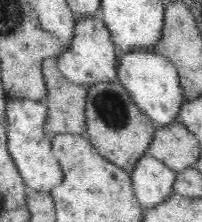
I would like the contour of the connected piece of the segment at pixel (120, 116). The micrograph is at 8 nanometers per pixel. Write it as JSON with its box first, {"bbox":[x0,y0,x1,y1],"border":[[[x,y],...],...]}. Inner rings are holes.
{"bbox":[84,82,156,172],"border":[[[99,82],[88,86],[84,134],[97,152],[112,164],[128,172],[133,170],[138,159],[148,152],[156,127],[119,82]]]}

